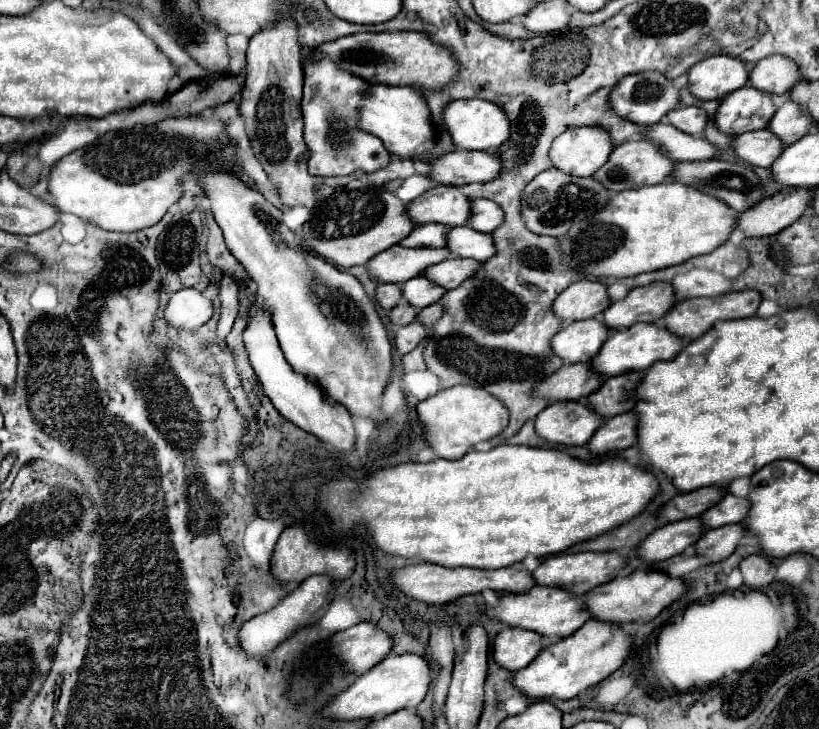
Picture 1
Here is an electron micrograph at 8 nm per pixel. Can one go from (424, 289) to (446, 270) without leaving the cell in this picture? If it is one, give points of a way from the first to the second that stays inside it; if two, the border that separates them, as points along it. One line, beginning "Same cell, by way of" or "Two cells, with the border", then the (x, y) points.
Two cells, with the border (420, 275), (435, 282), (438, 286), (442, 286), (447, 291)

